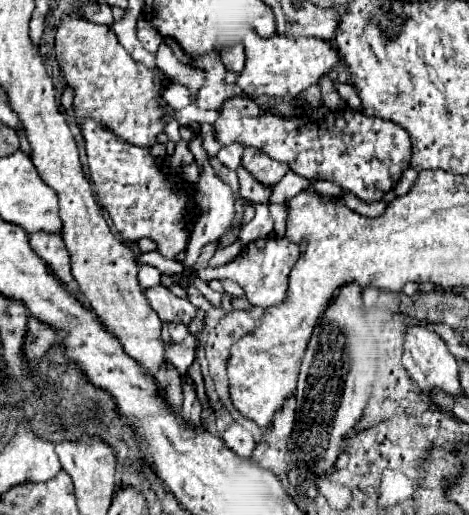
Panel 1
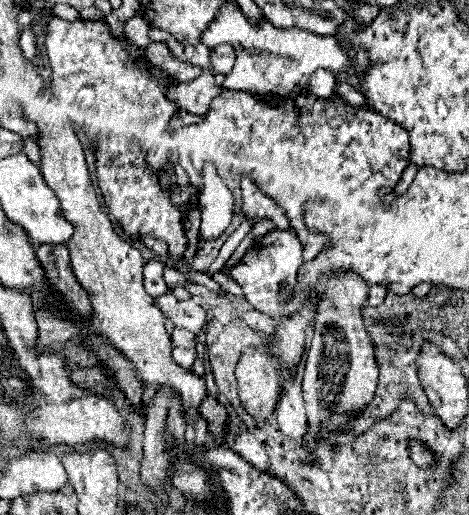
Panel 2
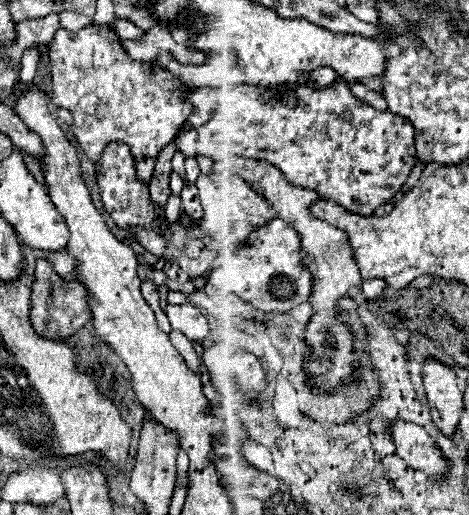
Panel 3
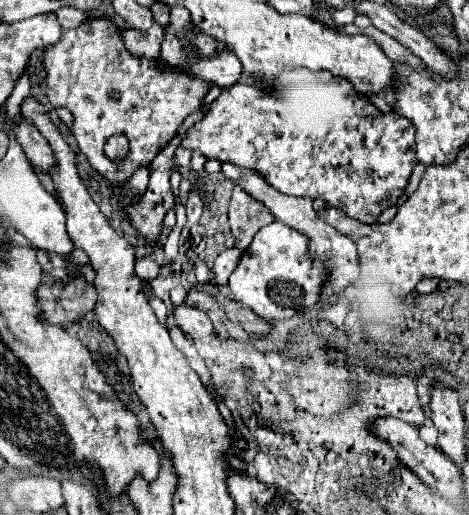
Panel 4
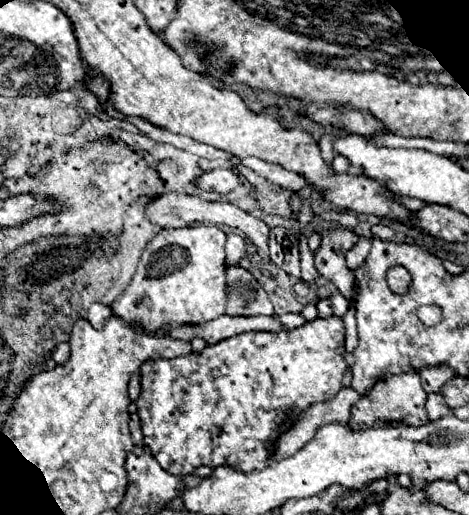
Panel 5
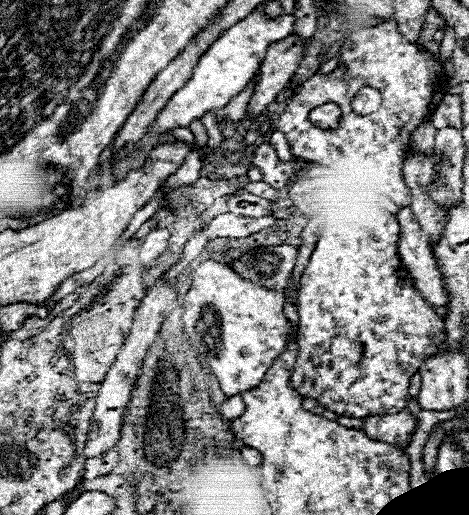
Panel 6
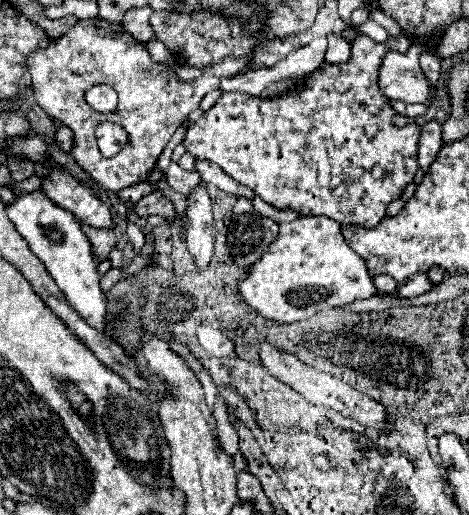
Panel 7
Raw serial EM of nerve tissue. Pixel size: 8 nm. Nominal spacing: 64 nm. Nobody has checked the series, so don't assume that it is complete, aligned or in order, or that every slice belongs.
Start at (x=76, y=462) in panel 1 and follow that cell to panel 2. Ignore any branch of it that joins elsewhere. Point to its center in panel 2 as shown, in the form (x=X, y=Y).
(x=94, y=476)

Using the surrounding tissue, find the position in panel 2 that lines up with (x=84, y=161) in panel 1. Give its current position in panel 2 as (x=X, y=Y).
(x=89, y=163)

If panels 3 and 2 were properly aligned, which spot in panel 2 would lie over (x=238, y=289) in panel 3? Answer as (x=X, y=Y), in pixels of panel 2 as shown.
(x=245, y=295)

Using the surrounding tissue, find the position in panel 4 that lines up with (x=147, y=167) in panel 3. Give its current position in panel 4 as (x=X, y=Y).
(x=147, y=163)

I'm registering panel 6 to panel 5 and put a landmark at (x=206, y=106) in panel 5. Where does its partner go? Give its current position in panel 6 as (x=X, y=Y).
(x=86, y=219)

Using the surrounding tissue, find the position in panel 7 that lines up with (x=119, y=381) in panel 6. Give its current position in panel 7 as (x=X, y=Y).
(x=333, y=395)

